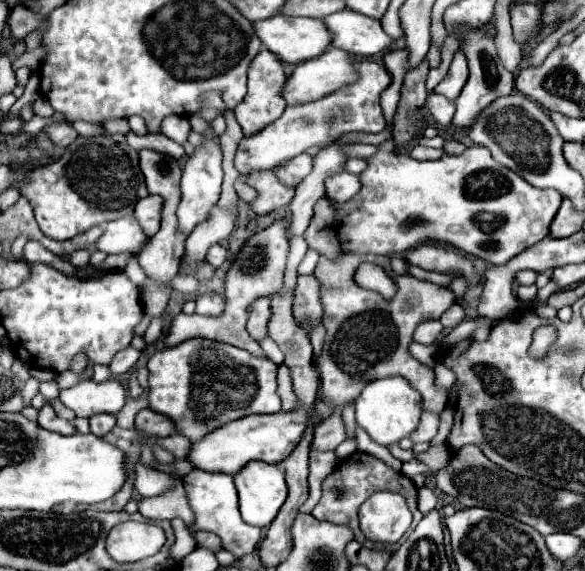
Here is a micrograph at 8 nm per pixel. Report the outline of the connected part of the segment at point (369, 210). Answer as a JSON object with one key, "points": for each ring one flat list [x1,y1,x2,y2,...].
{"points":[[386,141,380,145,380,151,370,157,368,169,360,173,360,181,362,189,350,201,339,203,324,196,316,202,312,223,306,231,306,243,310,249,334,259,346,253,404,253,422,243,438,241,492,265,504,265,550,233,548,227,562,203,558,191,532,187,526,179,518,177,518,173,494,161,490,151,480,145,472,145,460,155,444,155,438,161,416,161,410,155,394,155,392,141]]}

